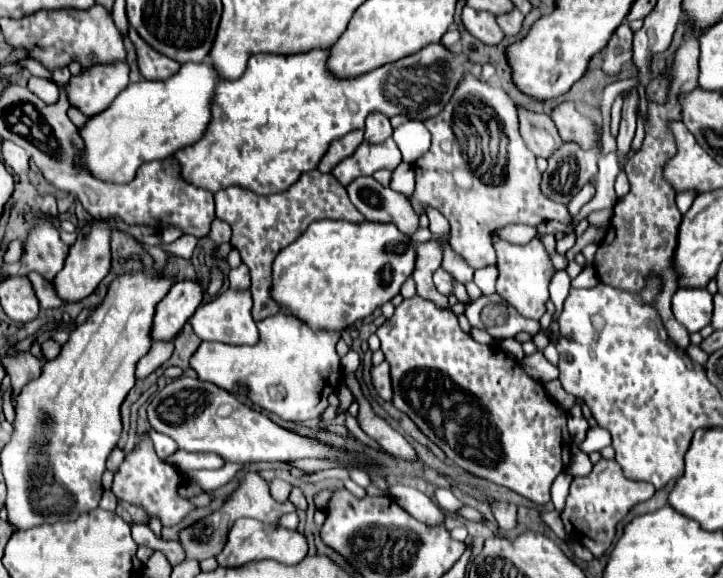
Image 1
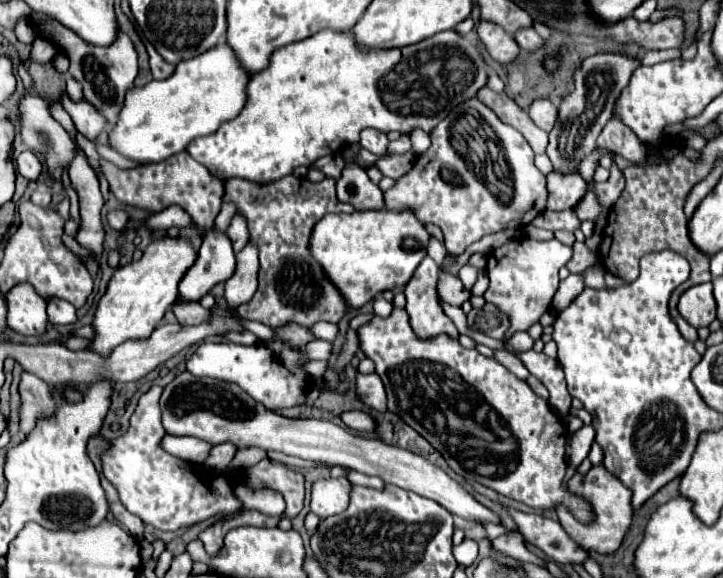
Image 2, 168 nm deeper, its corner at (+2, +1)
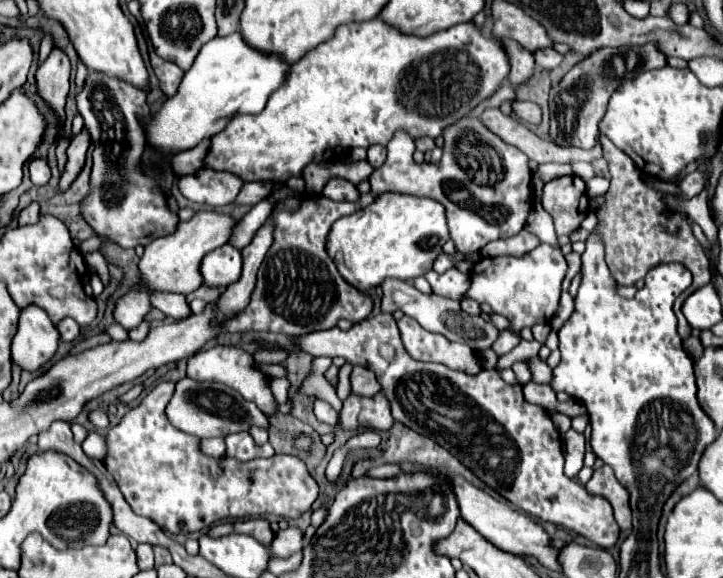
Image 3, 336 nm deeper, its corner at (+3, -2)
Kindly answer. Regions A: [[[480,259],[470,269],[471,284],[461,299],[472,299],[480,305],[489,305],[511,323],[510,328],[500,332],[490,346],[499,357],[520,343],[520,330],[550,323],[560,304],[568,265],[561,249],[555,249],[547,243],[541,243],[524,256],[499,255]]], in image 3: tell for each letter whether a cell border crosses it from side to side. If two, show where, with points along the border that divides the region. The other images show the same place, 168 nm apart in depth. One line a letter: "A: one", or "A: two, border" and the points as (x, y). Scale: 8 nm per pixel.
A: one

